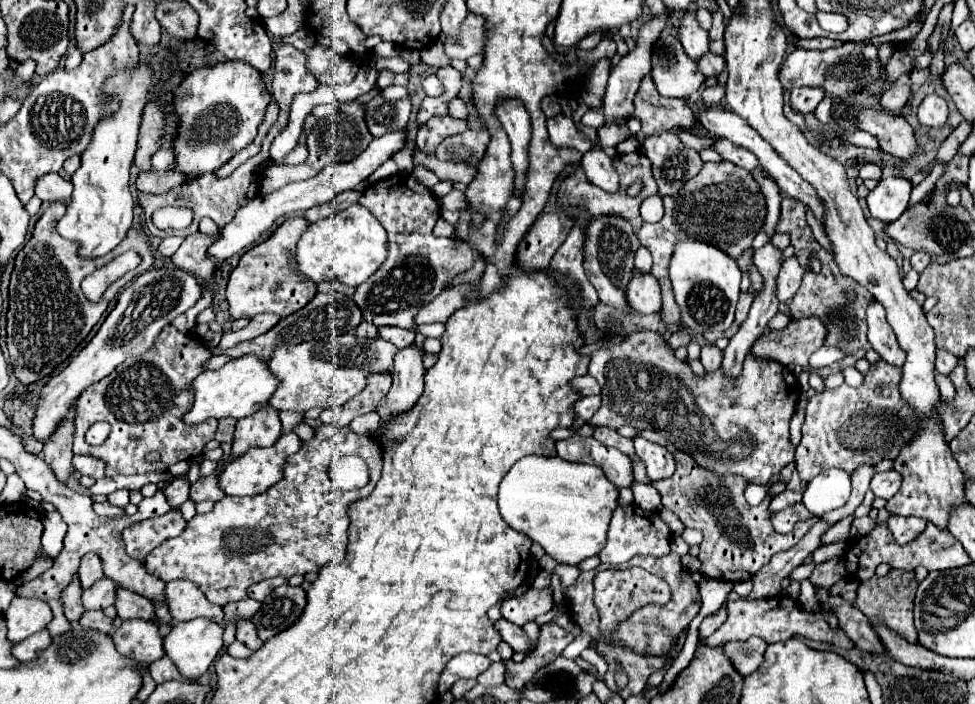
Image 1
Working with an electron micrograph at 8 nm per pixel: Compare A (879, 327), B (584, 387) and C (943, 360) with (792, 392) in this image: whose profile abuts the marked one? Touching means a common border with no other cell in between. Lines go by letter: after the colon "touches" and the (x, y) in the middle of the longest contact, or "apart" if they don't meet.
A: apart
B: touches (597, 382)
C: apart

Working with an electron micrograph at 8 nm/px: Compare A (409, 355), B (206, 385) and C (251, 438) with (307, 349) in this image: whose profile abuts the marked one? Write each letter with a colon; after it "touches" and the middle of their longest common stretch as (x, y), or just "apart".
A: touches (393, 361)
B: touches (278, 381)
C: touches (272, 407)

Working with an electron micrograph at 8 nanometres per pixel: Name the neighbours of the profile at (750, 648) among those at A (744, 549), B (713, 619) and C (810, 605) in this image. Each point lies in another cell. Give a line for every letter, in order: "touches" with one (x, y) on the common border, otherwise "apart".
A: apart
B: apart
C: apart

